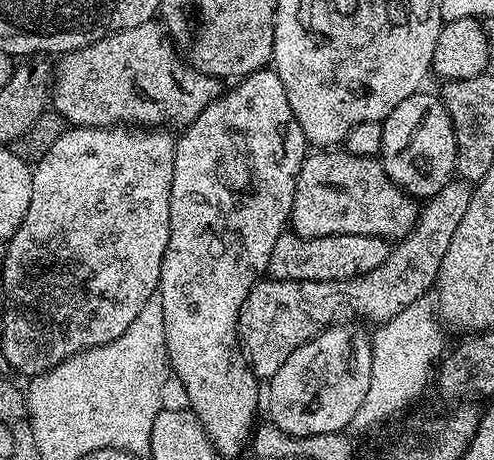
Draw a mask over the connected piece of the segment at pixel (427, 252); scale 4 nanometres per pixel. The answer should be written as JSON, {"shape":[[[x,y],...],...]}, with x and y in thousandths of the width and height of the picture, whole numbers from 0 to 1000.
{"shape":[[[919,385],[911,389],[889,420],[870,424],[858,435],[850,452],[844,485],[832,498],[832,507],[810,522],[789,543],[783,567],[767,576],[767,585],[751,585],[741,598],[721,598],[715,607],[688,607],[686,611],[589,611],[587,607],[530,604],[504,630],[504,641],[488,665],[488,687],[480,700],[480,715],[488,752],[506,798],[522,820],[522,826],[543,828],[565,811],[565,793],[605,759],[621,739],[638,735],[660,711],[676,709],[704,676],[725,676],[747,693],[757,693],[757,704],[781,702],[796,693],[800,680],[824,672],[844,650],[862,648],[879,630],[889,593],[889,576],[897,576],[897,550],[913,535],[913,515],[921,515],[921,498],[929,498],[929,480],[937,480],[937,463],[945,463],[945,446],[953,446],[957,407]]]}

